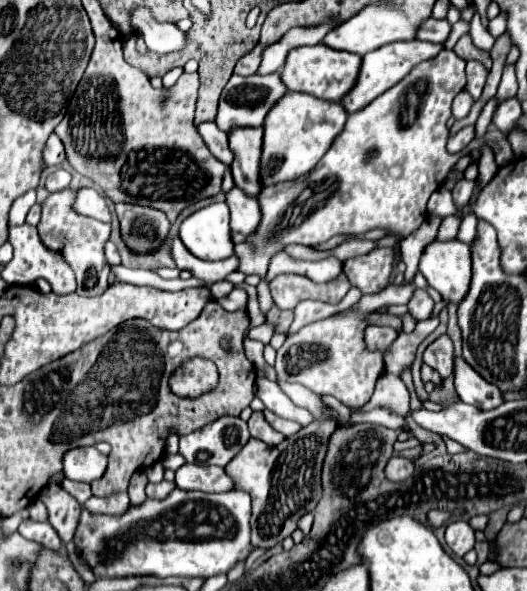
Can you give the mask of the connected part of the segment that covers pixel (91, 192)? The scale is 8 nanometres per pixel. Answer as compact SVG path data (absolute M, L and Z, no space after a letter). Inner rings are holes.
M80 189L74 207L76 207L76 211L82 213L82 215L100 219L100 221L104 221L104 223L110 223L110 221L112 221L110 209L108 209L104 197L102 197L96 189Z

